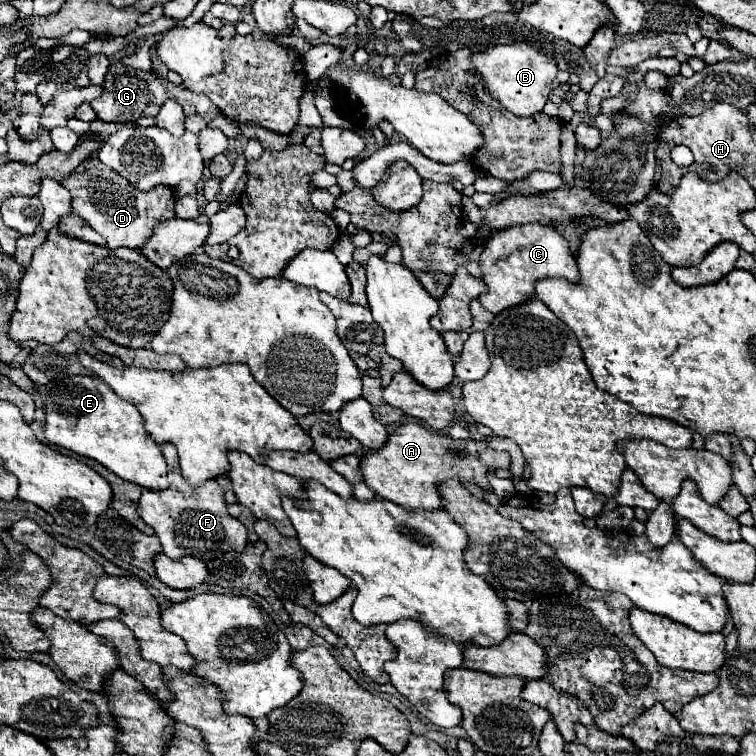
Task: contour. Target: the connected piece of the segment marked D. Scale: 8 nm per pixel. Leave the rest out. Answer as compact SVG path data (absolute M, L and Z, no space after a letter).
M90 157L82 161L74 173L70 173L62 185L72 193L72 213L90 223L90 227L100 233L110 249L130 247L140 249L144 241L150 237L152 227L160 221L172 219L174 215L174 191L170 187L154 187L148 193L142 193L126 179L122 179L116 171L110 171L104 163Z

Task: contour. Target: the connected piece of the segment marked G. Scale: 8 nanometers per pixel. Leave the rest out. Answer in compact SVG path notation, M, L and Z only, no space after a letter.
M112 61L112 75L110 81L104 81L104 91L98 99L90 101L92 109L96 111L98 119L102 121L116 121L116 123L132 123L142 115L156 117L162 103L168 99L166 93L166 79L156 77L150 71L142 71L130 65L124 65L120 61Z

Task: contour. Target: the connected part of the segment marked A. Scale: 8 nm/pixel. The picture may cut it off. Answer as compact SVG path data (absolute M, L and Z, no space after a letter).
M420 423L398 425L388 441L380 449L364 449L360 455L360 473L364 483L382 499L390 499L408 509L440 509L438 483L446 479L472 479L482 489L488 489L488 471L508 469L510 455L506 451L494 451L486 441L456 441L438 431L430 431Z

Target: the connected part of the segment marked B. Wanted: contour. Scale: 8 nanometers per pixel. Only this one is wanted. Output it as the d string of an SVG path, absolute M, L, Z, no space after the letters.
M526 43L494 45L488 47L486 51L472 53L472 65L476 75L484 81L486 93L492 99L498 99L498 103L502 103L502 107L506 107L508 111L522 117L534 115L544 109L552 91L552 81L556 79L556 71L558 71L558 69L550 69L554 67L552 57Z

